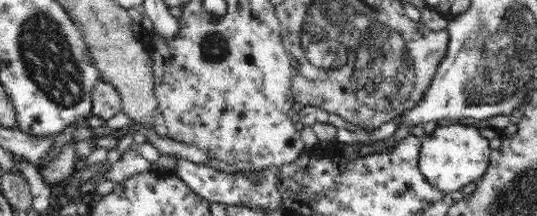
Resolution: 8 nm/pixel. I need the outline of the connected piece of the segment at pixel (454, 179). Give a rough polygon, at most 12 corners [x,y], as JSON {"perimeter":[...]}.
{"perimeter":[[479,128],[422,138],[419,171],[443,193],[472,189],[491,149]]}

